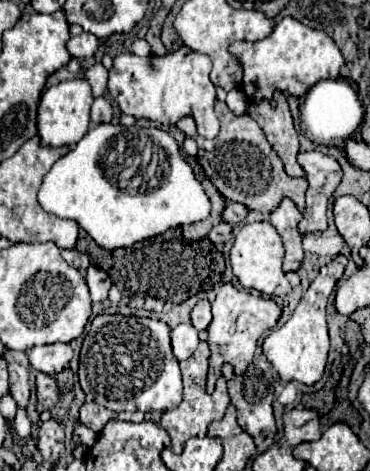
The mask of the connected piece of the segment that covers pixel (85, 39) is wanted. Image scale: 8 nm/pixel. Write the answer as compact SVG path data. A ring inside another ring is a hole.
M84 32L84 34L80 34L80 36L72 36L72 38L68 40L66 48L68 48L68 52L70 52L72 58L78 58L78 60L90 58L90 56L94 56L94 52L98 50L98 38L96 38L94 34L86 34L86 32Z

